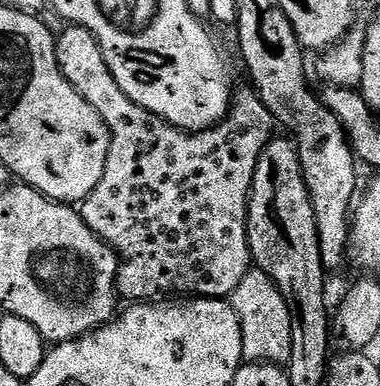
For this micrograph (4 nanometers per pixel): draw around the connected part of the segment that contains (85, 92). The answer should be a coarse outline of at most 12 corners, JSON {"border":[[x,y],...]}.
{"border":[[56,37],[112,136],[81,219],[128,303],[231,298],[274,137],[251,88],[216,125],[138,107],[96,37]]}

